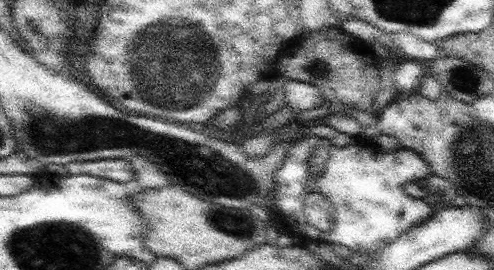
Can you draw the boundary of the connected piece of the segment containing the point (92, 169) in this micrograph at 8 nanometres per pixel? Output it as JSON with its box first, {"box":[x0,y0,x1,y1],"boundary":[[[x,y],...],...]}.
{"box":[67,158,134,184],"boundary":[[[127,158],[97,161],[78,161],[67,164],[69,174],[72,176],[87,174],[95,177],[107,178],[122,184],[133,181],[134,169]]]}

